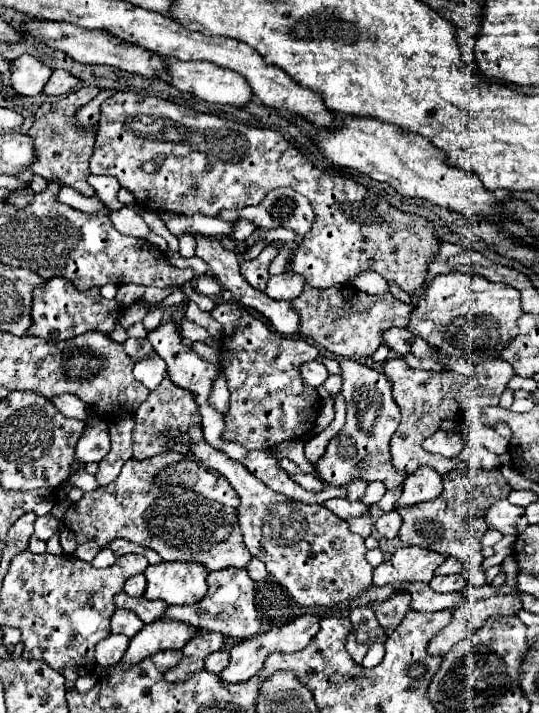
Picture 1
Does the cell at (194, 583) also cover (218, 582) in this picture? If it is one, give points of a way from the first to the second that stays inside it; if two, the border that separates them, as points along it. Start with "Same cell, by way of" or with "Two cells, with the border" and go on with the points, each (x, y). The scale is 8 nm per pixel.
Two cells, with the border (168, 606), (191, 606), (192, 604), (202, 601), (205, 598), (205, 595), (207, 595), (208, 593), (208, 585), (206, 580), (210, 572)

